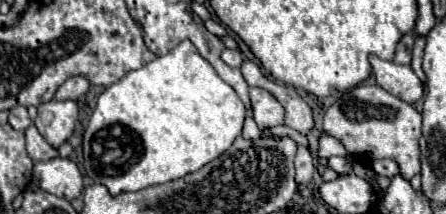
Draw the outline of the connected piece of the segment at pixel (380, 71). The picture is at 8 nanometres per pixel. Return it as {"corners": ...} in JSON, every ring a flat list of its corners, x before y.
{"corners":[[371,56,369,62,373,66,373,76,375,76,377,84,383,90,387,90,389,94,393,94,409,104,417,102,423,96,423,84,415,76,411,66,387,62,387,60,381,60,377,56]]}

